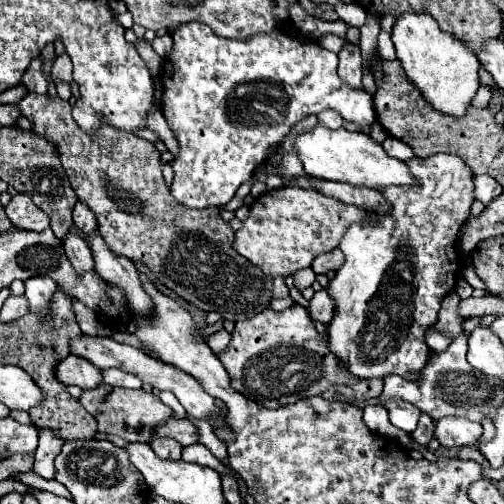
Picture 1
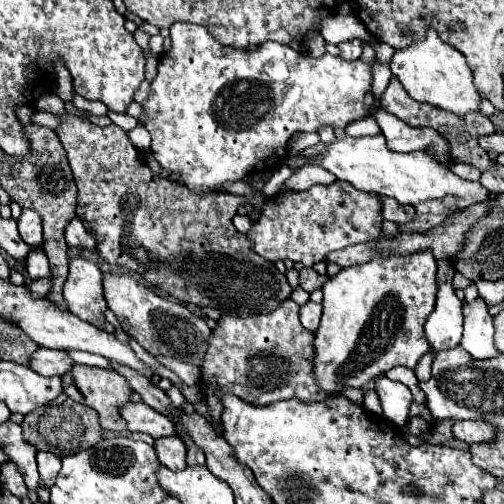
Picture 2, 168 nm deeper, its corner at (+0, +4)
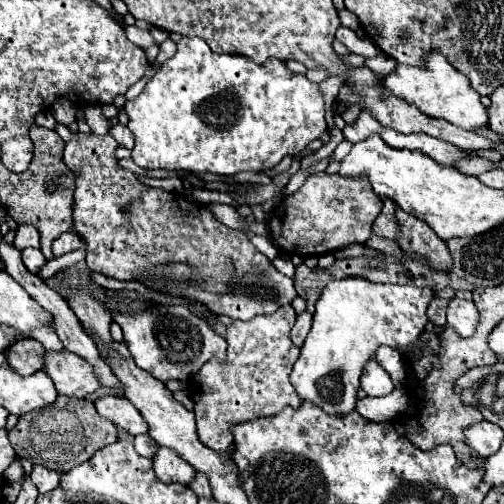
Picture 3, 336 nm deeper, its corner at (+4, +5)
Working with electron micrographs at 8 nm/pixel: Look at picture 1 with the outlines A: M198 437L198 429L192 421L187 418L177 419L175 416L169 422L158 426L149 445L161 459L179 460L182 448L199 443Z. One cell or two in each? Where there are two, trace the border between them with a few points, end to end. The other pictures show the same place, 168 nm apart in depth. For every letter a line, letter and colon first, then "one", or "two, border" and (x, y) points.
A: two, border (153, 436), (170, 436), (182, 447)

